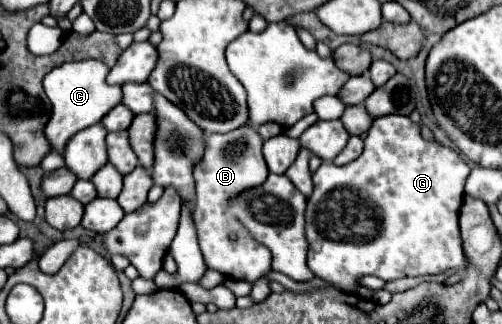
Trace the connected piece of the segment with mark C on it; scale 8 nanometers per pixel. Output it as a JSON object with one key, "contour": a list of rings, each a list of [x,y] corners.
{"contour":[[[82,59],[64,63],[44,77],[44,91],[52,101],[52,115],[46,125],[46,137],[54,151],[62,153],[72,135],[98,123],[112,107],[122,101],[122,85],[106,83],[108,71],[110,67],[98,59]]]}

